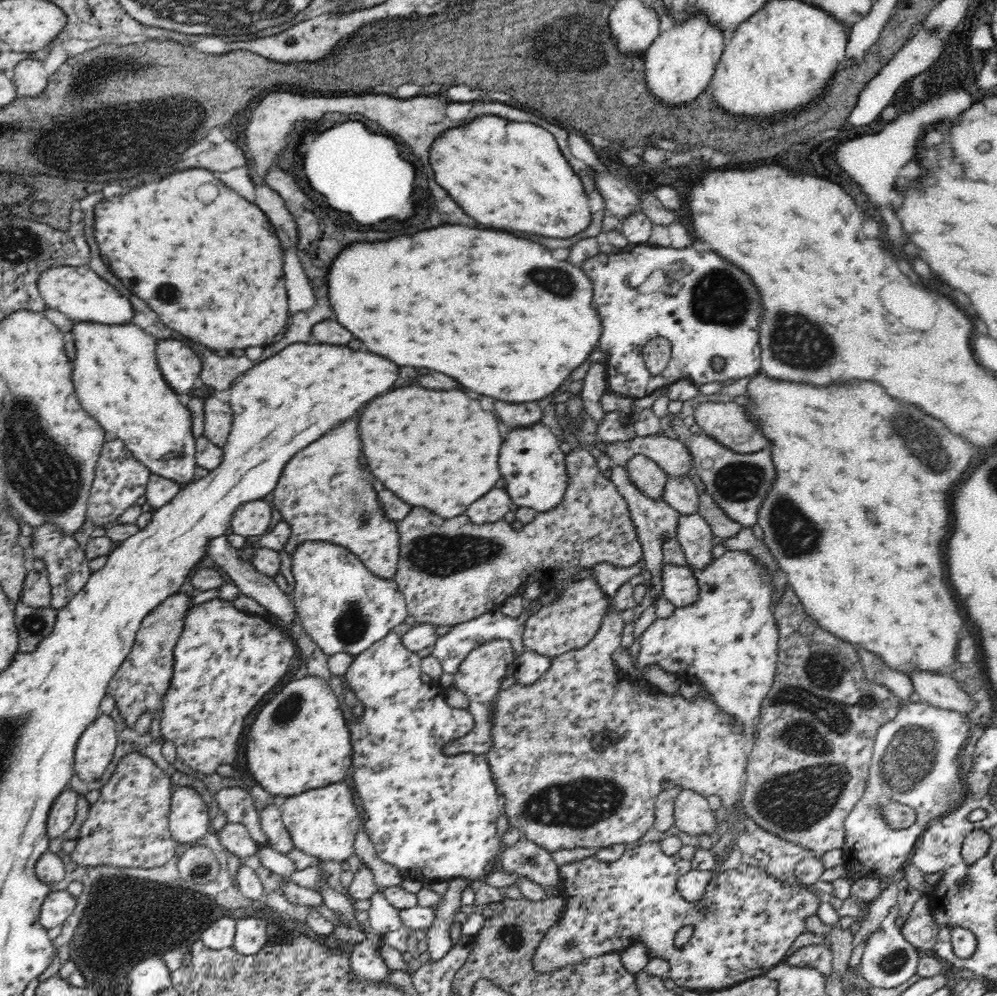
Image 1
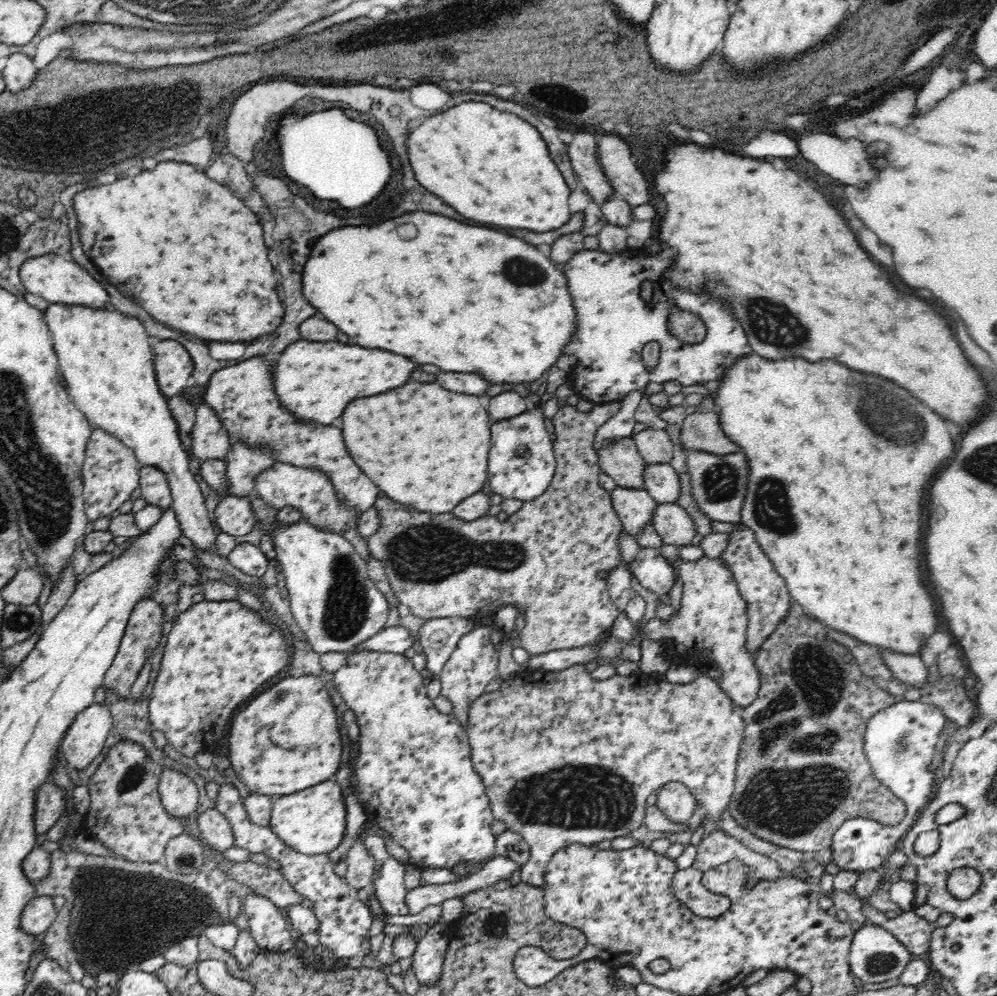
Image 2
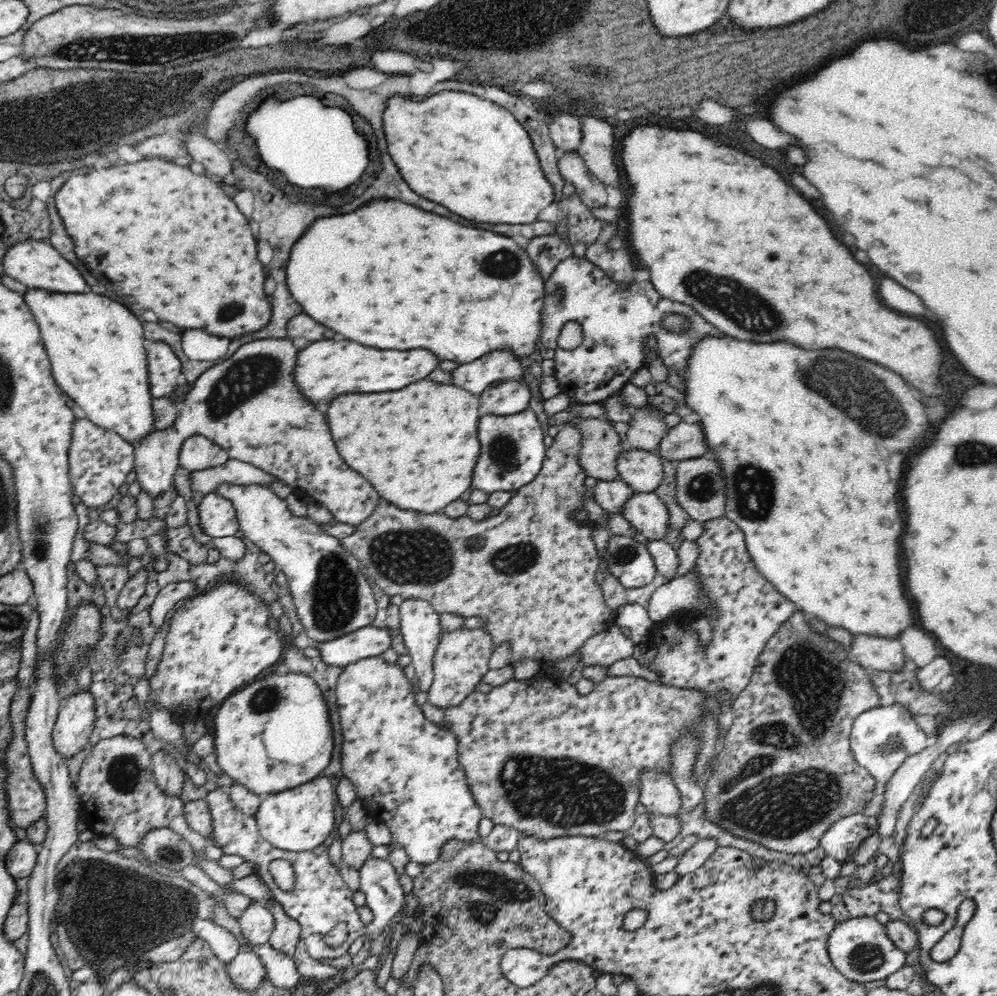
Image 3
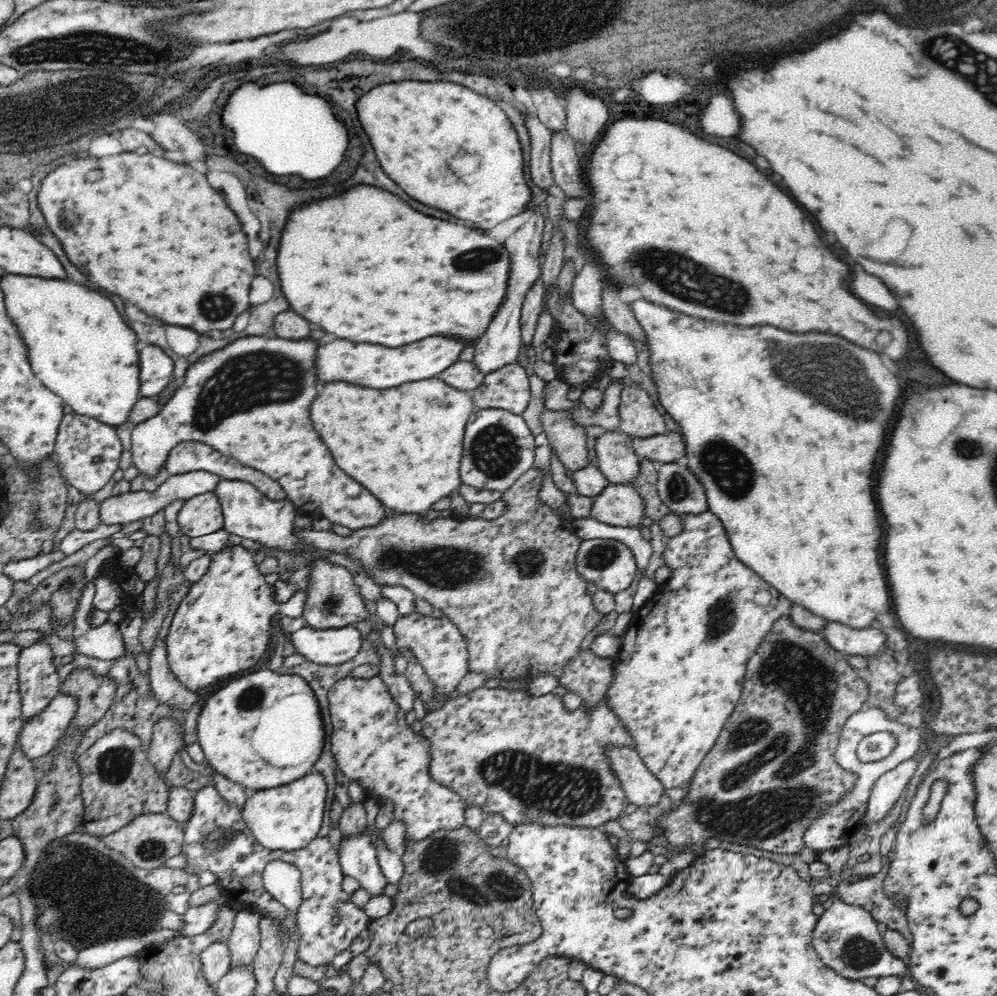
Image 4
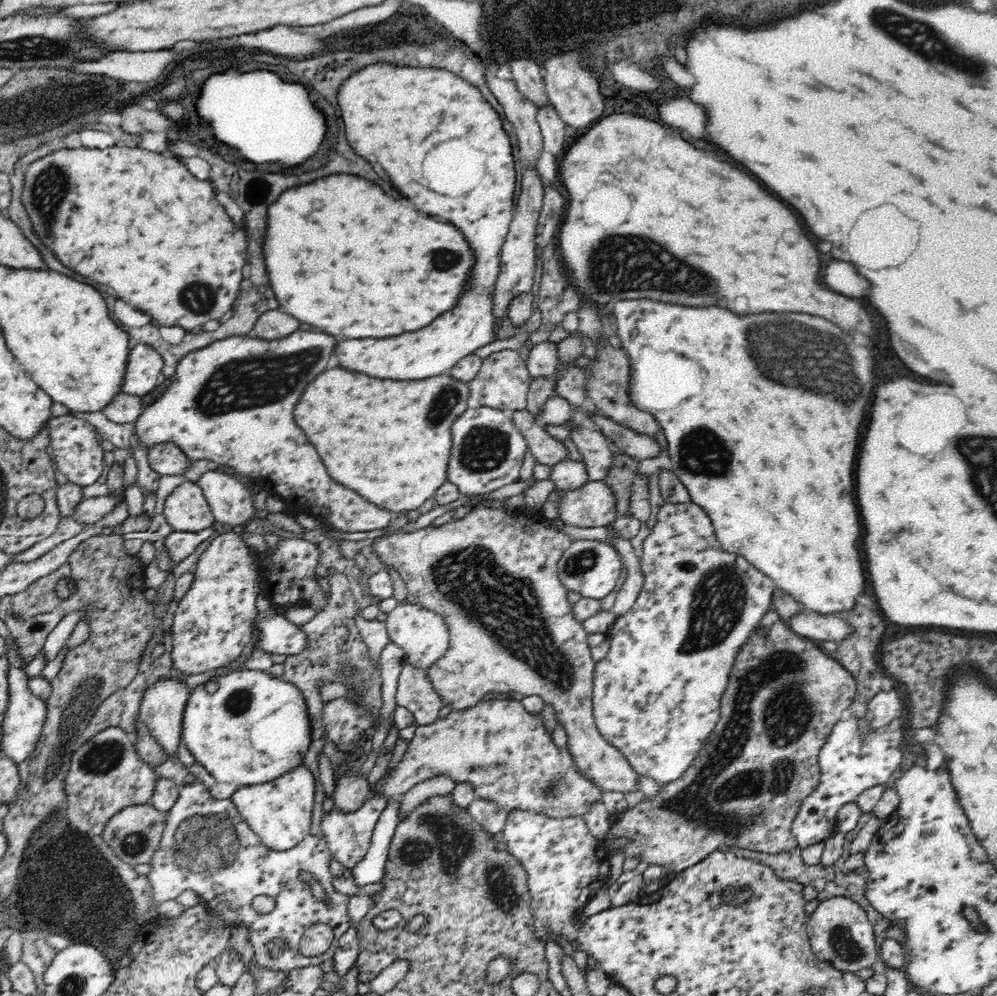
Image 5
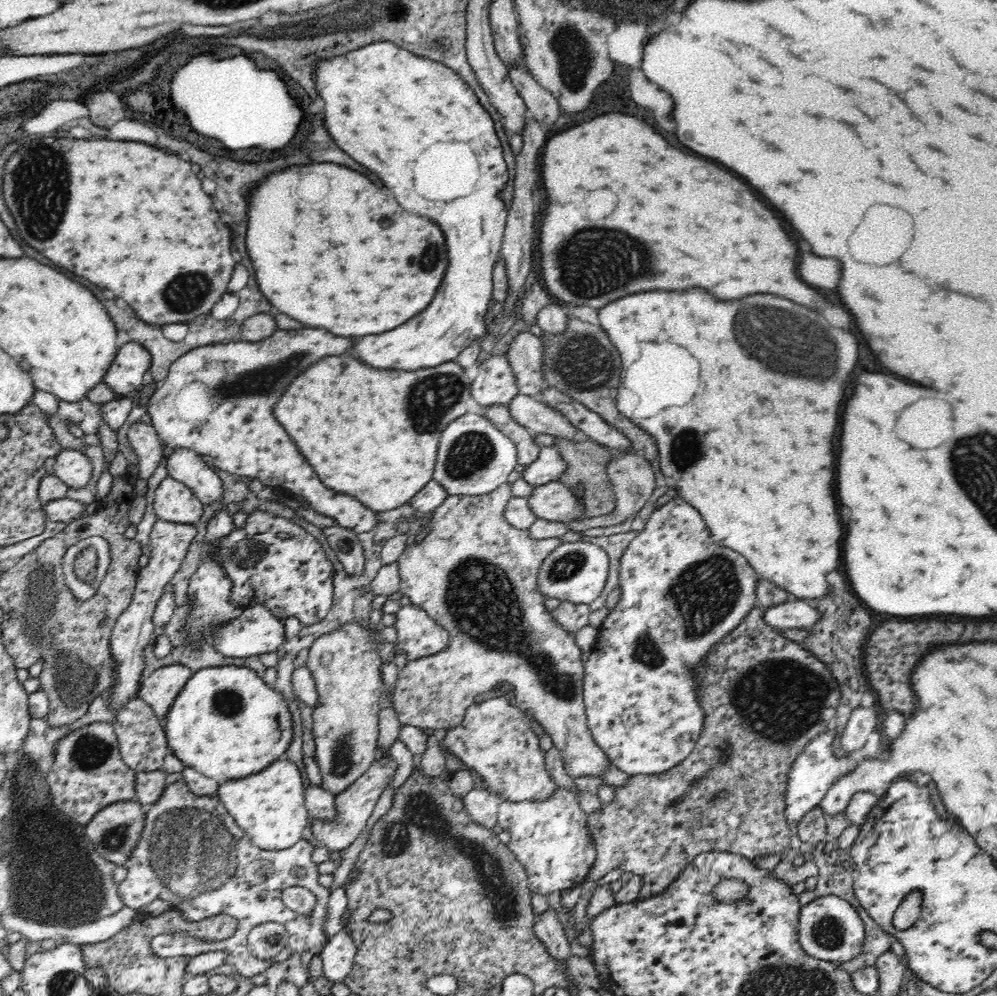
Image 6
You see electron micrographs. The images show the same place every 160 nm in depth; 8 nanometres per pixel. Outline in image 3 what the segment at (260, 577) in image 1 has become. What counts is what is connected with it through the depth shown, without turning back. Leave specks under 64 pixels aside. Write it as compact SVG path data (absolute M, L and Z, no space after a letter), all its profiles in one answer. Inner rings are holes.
M29 288L21 293L40 329L52 377L62 394L82 408L94 424L136 442L154 430L144 330L122 304L88 291L64 293Z

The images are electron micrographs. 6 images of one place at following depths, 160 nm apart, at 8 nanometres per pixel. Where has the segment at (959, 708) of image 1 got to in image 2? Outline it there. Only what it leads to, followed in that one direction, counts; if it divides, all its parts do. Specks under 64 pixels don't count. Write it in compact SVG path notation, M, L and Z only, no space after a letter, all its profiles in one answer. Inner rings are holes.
M880 648L880 661L886 665L888 671L892 671L894 677L909 686L922 686L928 680L926 665L918 655Z

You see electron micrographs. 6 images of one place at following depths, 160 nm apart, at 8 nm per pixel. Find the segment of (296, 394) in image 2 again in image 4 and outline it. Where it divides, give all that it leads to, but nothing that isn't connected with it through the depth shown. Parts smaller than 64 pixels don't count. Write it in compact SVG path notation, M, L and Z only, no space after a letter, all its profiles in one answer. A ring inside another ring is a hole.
M430 336L420 342L412 342L408 346L400 348L388 348L382 344L366 344L366 342L348 342L348 340L332 340L330 344L320 346L316 368L322 382L352 382L360 386L370 388L392 388L404 382L416 382L424 378L434 378L443 373L444 369L452 366L459 360L460 353L470 346L470 342L462 344L462 340L456 338L444 338L444 336Z

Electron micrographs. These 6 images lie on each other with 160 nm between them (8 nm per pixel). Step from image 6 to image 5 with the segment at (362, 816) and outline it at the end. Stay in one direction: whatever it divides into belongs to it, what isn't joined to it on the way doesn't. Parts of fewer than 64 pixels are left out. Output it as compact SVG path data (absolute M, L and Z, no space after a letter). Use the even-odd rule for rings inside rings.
M509 697L481 700L472 708L451 711L443 720L438 719L426 726L417 725L413 738L397 764L387 768L381 778L370 784L364 803L370 797L384 797L388 800L403 795L409 788L434 774L445 774L455 782L471 782L476 796L497 802L507 811L529 810L546 814L550 818L581 816L586 812L588 804L600 800L602 790L582 773L578 773L568 749L560 751L554 746L542 719L530 715L521 702Z

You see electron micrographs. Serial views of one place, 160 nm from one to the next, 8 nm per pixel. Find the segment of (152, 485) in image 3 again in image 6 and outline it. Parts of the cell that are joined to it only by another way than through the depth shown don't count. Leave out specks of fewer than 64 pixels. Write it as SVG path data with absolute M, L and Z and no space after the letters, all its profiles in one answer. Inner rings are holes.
M302 328L302 330L276 329L260 342L230 341L189 350L170 365L166 378L158 383L148 400L148 414L152 426L159 434L161 442L169 448L187 448L197 452L198 455L210 456L220 471L238 477L255 478L266 487L302 497L310 503L310 507L316 513L336 520L338 525L357 536L369 532L374 529L377 513L369 510L352 496L328 490L314 474L310 464L300 456L300 452L290 442L288 434L272 413L272 406L278 402L280 394L286 390L290 380L296 378L296 374L306 370L312 362L330 354L342 354L348 348L350 348L348 338L330 336L328 330Z

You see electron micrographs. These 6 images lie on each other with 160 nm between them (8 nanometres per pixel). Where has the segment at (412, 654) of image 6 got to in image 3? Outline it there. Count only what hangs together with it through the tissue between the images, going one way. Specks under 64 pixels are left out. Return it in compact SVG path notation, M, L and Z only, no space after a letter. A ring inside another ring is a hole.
M457 628L452 631L443 631L438 634L436 652L432 658L432 684L427 690L426 701L431 705L446 710L458 706L480 678L488 672L488 660L492 656L492 637L486 635L484 629Z

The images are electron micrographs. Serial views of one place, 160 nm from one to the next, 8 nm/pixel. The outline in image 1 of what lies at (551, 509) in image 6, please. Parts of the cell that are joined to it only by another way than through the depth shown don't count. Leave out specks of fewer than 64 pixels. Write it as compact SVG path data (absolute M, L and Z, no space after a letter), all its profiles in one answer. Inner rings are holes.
M678 514L674 540L678 541L689 564L695 568L708 566L712 558L712 530L698 514Z

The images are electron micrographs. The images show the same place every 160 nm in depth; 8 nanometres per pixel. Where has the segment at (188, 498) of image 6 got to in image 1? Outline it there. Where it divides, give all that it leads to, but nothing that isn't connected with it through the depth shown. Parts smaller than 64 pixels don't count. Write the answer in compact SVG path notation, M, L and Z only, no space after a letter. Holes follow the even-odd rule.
M262 500L246 502L232 514L230 527L233 534L244 537L267 536L272 522L273 508Z

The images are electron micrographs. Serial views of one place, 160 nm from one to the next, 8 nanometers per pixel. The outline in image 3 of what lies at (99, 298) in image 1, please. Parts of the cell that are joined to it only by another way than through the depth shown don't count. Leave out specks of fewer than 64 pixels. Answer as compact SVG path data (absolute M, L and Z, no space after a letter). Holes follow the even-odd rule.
M24 238L20 242L12 242L12 246L8 246L4 250L2 267L4 267L6 275L15 278L29 288L43 288L64 293L86 293L89 291L84 277L80 275L77 268L46 240Z

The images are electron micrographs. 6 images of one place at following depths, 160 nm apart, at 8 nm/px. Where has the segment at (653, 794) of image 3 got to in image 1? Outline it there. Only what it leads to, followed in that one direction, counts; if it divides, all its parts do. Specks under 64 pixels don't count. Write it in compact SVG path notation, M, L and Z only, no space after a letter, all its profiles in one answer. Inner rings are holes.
M682 787L674 798L674 825L681 831L694 834L710 834L716 828L716 814L710 810L706 797Z

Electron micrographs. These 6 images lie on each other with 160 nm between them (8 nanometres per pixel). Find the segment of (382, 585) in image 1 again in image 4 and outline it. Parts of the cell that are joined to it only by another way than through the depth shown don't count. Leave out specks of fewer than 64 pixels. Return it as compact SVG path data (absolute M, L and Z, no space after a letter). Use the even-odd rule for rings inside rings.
M221 480L213 491L218 498L223 517L224 530L260 544L262 548L292 550L300 546L298 552L306 548L302 540L297 540L293 534L294 517L298 514L295 505L287 499L277 502L268 500L252 484L242 480ZM318 558L311 562L314 569L310 574L310 588L307 589L308 602L303 617L308 627L340 628L355 622L361 622L367 614L367 606L358 593L358 588L348 570L332 565L327 558Z

